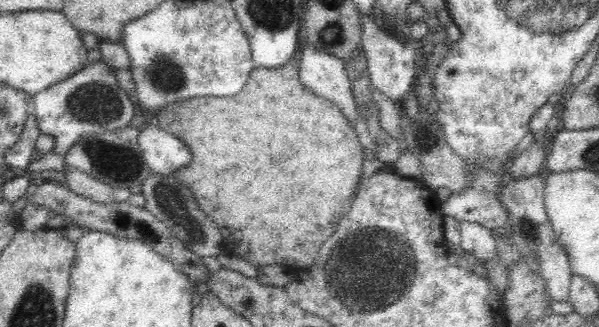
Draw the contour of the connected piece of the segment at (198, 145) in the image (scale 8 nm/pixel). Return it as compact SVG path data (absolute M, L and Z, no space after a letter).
M290 59L284 65L274 68L254 67L250 71L248 82L235 95L228 97L199 96L171 104L165 109L160 110L157 114L157 126L179 137L190 148L192 154L192 161L185 165L186 167L175 171L175 177L192 190L192 194L196 195L196 202L200 204L200 208L204 210L204 213L212 221L218 224L224 238L224 243L221 243L224 245L224 249L232 251L234 255L248 260L257 267L276 264L283 265L285 268L310 268L314 261L316 261L320 245L336 231L336 227L340 223L340 217L342 217L342 211L344 211L344 203L348 201L350 193L354 191L362 176L361 167L364 155L357 138L357 133L350 127L348 119L336 103L323 99L299 81L298 67L299 61L293 59Z

